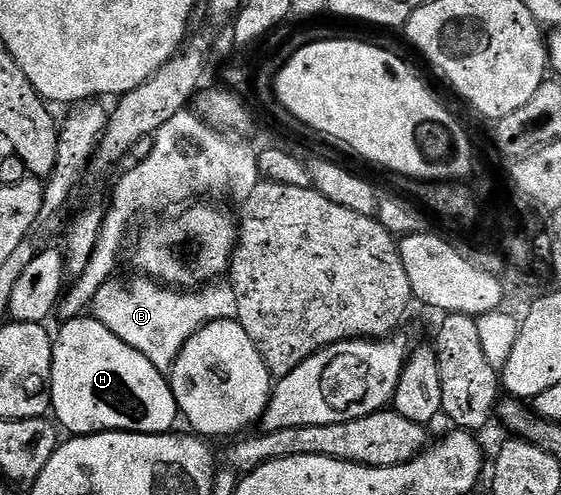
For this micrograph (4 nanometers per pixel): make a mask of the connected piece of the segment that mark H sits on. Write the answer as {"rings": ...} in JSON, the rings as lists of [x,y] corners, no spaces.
{"rings":[[[94,317],[69,319],[53,339],[51,362],[51,406],[58,426],[72,436],[98,435],[101,431],[128,431],[138,435],[166,435],[174,432],[175,419],[180,418],[179,406],[173,397],[168,376],[159,371],[137,349],[125,345],[101,321]]]}

